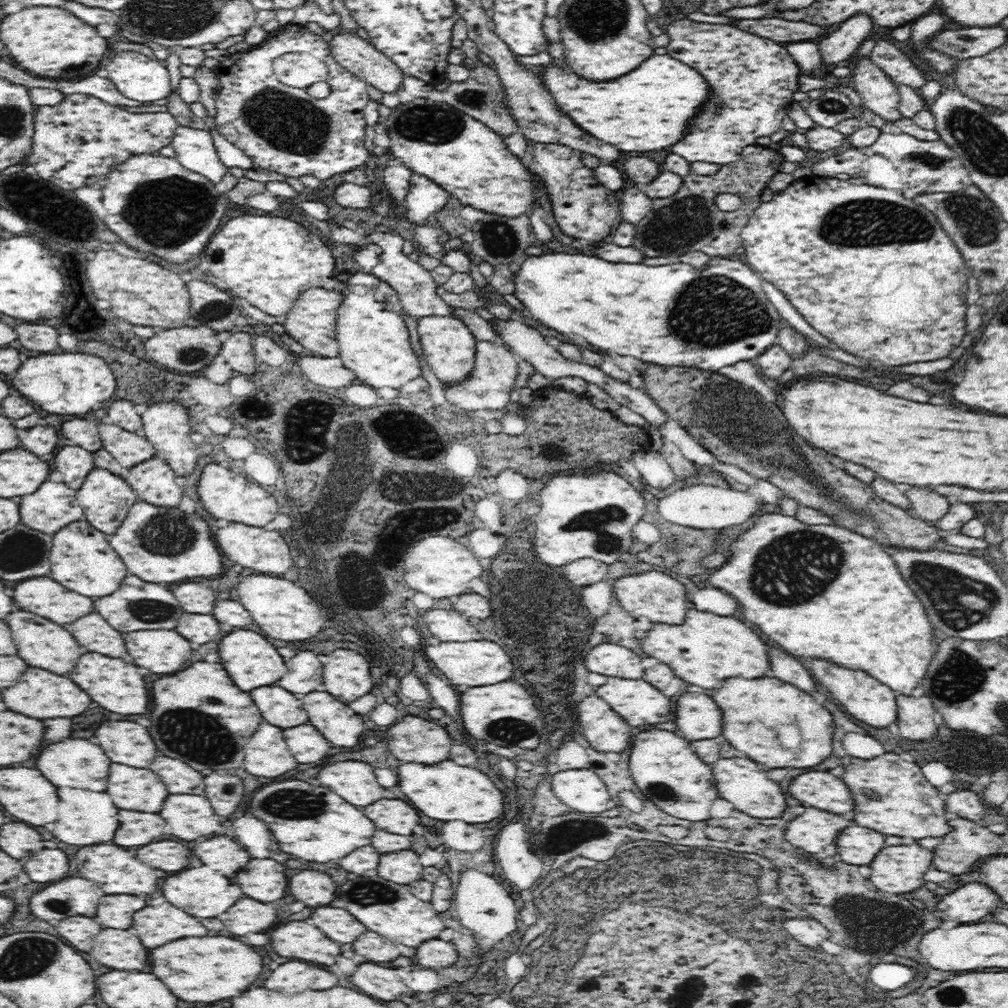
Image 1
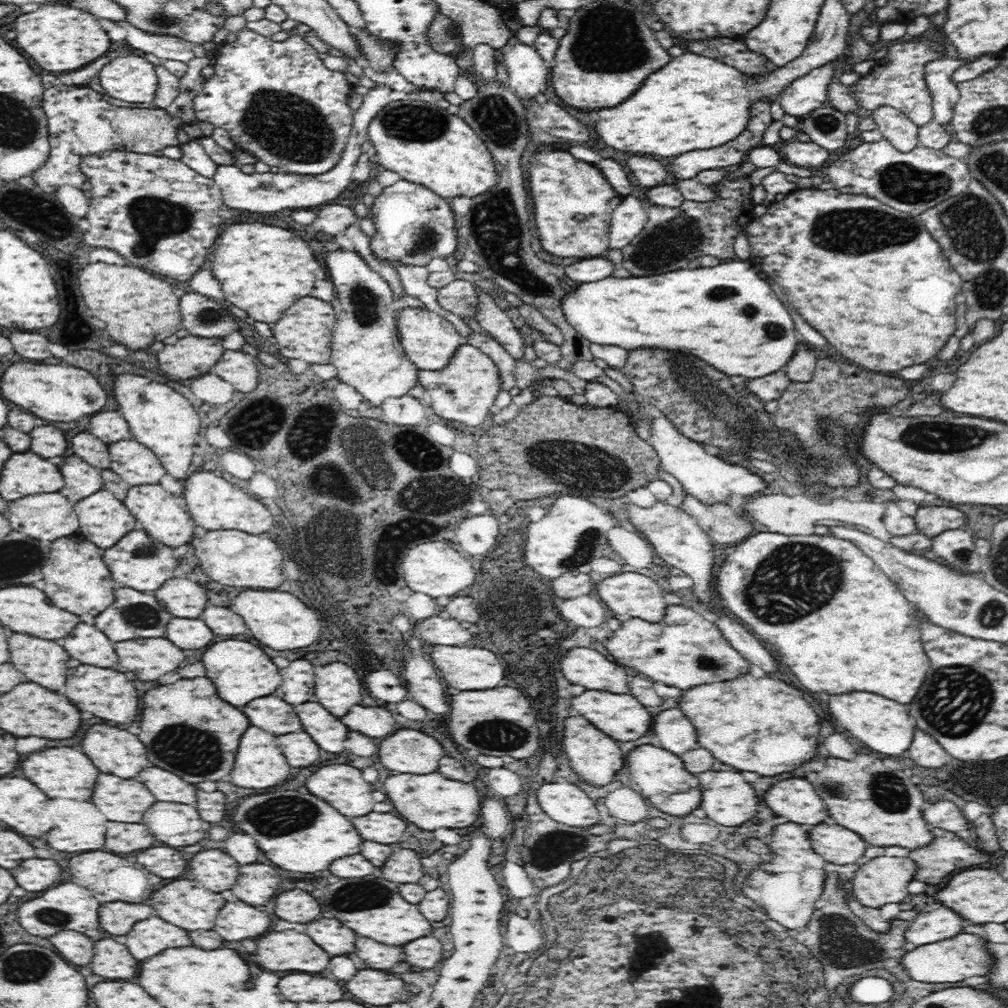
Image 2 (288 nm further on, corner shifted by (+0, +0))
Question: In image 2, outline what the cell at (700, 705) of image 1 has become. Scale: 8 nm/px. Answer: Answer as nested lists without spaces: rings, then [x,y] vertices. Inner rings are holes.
[[[678,708],[664,710],[654,718],[654,736],[658,738],[658,746],[672,752],[672,754],[684,754],[692,748],[698,748],[696,744],[696,730],[690,722],[686,722],[684,714]]]

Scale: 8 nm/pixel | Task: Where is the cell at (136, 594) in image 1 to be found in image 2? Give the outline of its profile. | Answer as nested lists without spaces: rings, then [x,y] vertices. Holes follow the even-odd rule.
[[[116,588],[114,590],[114,604],[108,606],[100,616],[96,616],[96,626],[112,640],[112,642],[130,642],[132,638],[158,638],[164,636],[164,630],[170,624],[168,610],[158,602],[158,598],[152,592],[138,592],[134,588]]]

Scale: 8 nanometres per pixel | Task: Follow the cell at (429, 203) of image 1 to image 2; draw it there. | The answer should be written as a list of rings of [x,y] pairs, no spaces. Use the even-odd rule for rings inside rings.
[[[398,180],[394,186],[382,190],[372,204],[372,222],[376,234],[370,238],[370,248],[378,260],[392,264],[428,266],[434,258],[448,258],[456,252],[456,214],[450,208],[448,198],[438,196],[434,190],[408,180]]]

